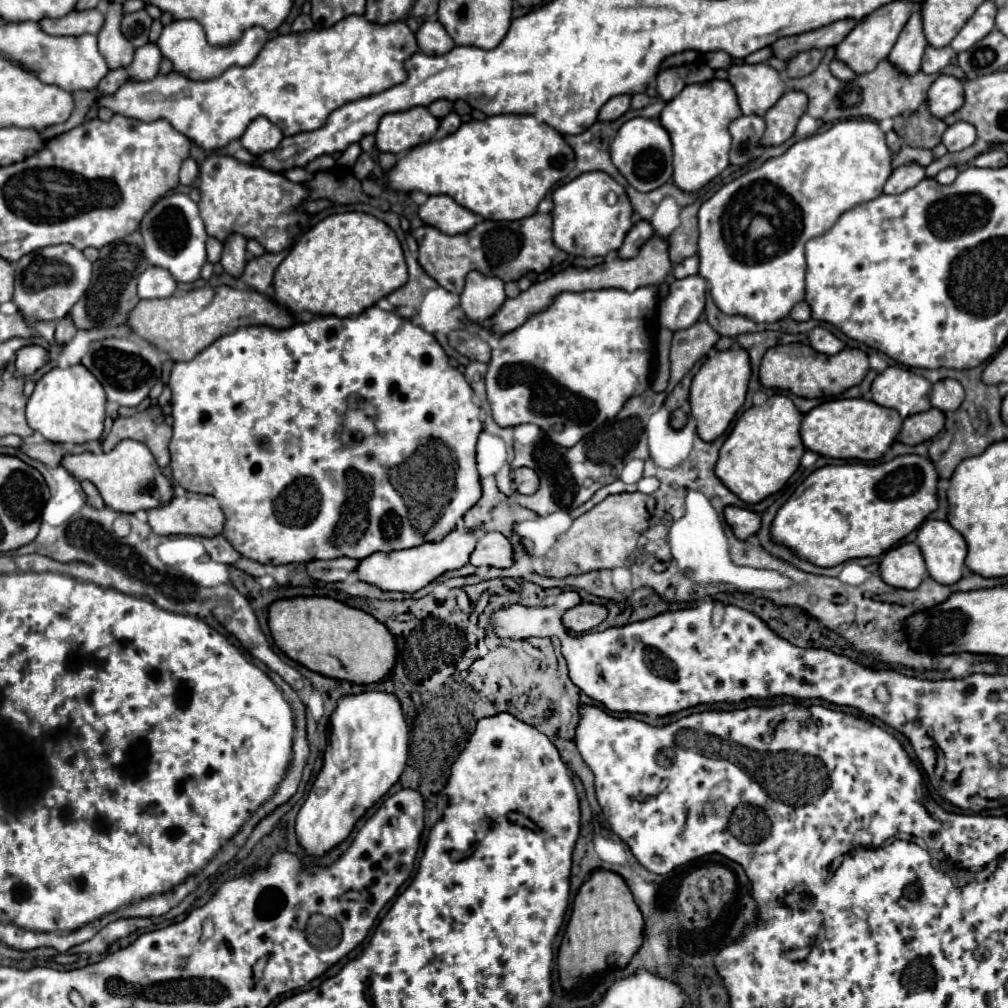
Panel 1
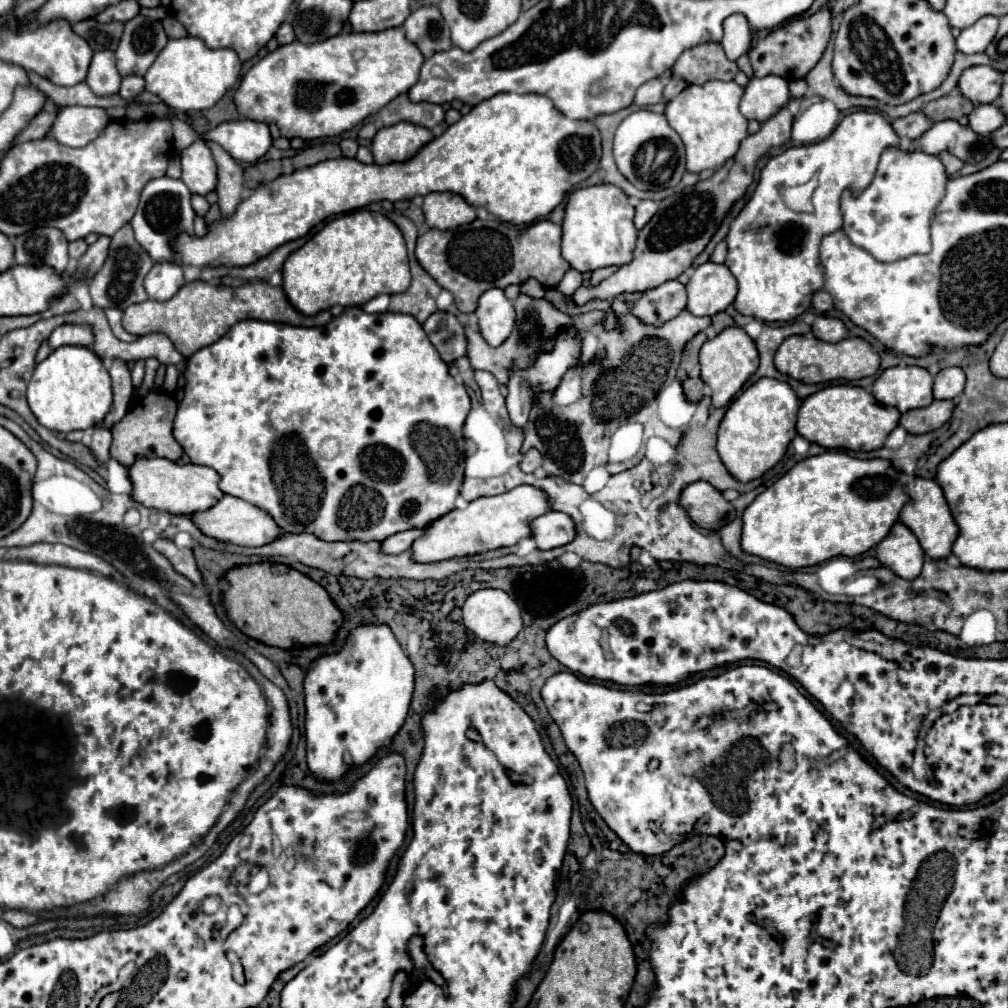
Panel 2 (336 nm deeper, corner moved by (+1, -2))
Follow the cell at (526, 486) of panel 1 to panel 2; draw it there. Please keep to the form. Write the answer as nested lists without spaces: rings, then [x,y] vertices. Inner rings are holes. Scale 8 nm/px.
[[[531,448],[531,450],[527,450],[525,454],[523,454],[523,460],[521,460],[521,470],[523,472],[535,472],[539,466],[541,466],[541,454],[535,450],[535,448]]]

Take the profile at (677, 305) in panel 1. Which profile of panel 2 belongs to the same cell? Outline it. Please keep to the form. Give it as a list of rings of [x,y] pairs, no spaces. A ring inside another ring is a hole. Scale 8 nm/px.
[[[705,262],[693,272],[687,292],[687,310],[695,316],[713,316],[723,312],[735,300],[737,280],[725,264]]]

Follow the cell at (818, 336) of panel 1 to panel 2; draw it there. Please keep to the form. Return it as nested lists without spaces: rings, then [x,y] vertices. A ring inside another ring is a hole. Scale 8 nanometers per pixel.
[[[817,314],[813,322],[813,336],[825,342],[839,342],[847,338],[847,328],[839,318],[829,318],[823,314]]]

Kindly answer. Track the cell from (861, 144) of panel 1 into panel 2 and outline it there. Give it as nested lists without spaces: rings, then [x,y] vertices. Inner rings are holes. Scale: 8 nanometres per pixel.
[[[859,110],[849,116],[845,116],[839,126],[821,142],[805,144],[805,146],[791,146],[783,154],[771,158],[767,166],[761,170],[759,186],[755,188],[751,200],[747,206],[739,212],[739,216],[733,220],[729,234],[727,234],[727,244],[729,244],[729,254],[725,260],[725,266],[733,272],[739,284],[739,292],[735,298],[735,308],[745,314],[745,316],[755,316],[765,322],[789,322],[801,316],[809,306],[811,298],[817,290],[823,288],[825,276],[823,276],[823,266],[819,260],[819,244],[821,238],[839,230],[843,226],[841,218],[841,208],[839,208],[839,198],[845,188],[851,188],[855,194],[867,188],[875,176],[881,152],[887,146],[901,146],[899,136],[891,128],[891,124],[877,112],[867,112]],[[819,172],[819,188],[813,194],[813,212],[795,212],[785,206],[781,200],[781,186],[795,186],[811,180],[813,174]]]

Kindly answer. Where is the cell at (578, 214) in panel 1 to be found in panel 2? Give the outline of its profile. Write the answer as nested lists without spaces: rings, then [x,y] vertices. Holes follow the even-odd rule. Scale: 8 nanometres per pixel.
[[[599,184],[589,188],[579,188],[569,196],[565,206],[565,220],[563,220],[563,258],[571,264],[571,268],[579,272],[593,272],[603,266],[623,266],[633,260],[633,248],[637,242],[637,228],[633,224],[635,208],[629,204],[627,194],[613,186],[613,184]]]

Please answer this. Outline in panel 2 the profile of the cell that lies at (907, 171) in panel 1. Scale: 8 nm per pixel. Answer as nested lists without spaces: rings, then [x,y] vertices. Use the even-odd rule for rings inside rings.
[[[941,120],[935,122],[933,128],[921,138],[913,140],[909,150],[923,150],[927,154],[939,154],[947,150],[963,162],[979,164],[993,150],[993,142],[989,136],[981,136],[979,152],[979,136],[969,126],[961,126],[957,120]]]

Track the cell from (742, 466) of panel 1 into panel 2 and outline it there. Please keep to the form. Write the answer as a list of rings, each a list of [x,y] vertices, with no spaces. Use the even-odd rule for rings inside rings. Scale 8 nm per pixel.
[[[761,378],[741,392],[727,408],[719,424],[717,452],[727,470],[741,482],[755,480],[773,468],[785,454],[789,442],[797,436],[795,422],[799,398],[787,382],[777,378]]]

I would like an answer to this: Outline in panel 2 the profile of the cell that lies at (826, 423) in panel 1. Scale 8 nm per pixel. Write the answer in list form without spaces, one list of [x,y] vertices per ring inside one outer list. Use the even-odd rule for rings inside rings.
[[[847,384],[827,386],[803,400],[797,416],[797,432],[823,448],[871,452],[883,446],[889,432],[899,424],[899,416],[897,408],[879,404],[865,388]]]

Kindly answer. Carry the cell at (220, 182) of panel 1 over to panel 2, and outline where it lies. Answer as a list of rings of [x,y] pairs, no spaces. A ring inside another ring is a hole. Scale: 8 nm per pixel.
[[[201,138],[181,150],[181,180],[193,194],[209,194],[217,184],[217,166]]]

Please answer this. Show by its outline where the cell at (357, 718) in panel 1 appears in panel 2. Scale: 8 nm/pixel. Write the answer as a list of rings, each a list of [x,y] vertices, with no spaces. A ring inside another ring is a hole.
[[[361,624],[357,628],[351,630],[351,634],[347,636],[343,648],[335,654],[325,654],[321,658],[315,658],[305,674],[305,680],[303,680],[303,692],[305,692],[305,740],[307,740],[307,764],[313,772],[315,778],[327,778],[327,780],[339,780],[347,768],[351,766],[361,766],[363,762],[367,762],[381,746],[389,746],[393,736],[399,732],[399,728],[403,726],[405,722],[405,716],[407,716],[407,710],[409,710],[409,704],[411,704],[411,696],[413,696],[413,664],[409,662],[407,654],[403,652],[401,644],[397,642],[393,630],[387,626],[387,624]]]

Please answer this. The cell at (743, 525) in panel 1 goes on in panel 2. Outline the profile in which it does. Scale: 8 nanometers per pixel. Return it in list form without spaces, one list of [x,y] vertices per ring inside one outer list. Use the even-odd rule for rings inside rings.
[[[697,480],[687,484],[679,494],[679,506],[687,516],[705,530],[719,530],[735,518],[735,508],[711,484]]]

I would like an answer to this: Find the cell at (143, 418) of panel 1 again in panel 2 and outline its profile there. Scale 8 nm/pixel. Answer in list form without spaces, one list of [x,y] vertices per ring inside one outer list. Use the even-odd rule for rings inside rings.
[[[151,390],[135,408],[131,408],[123,420],[113,426],[113,444],[111,458],[123,466],[131,466],[137,458],[167,458],[179,460],[183,454],[181,444],[173,438],[173,418],[177,412],[177,400],[165,392]]]

